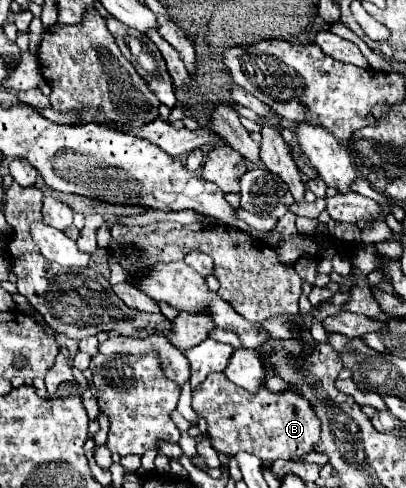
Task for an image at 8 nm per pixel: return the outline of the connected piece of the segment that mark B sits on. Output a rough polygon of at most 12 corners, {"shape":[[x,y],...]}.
{"shape":[[224,372],[194,388],[212,448],[294,460],[320,442],[304,396]]}

